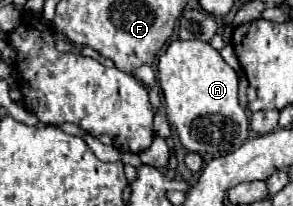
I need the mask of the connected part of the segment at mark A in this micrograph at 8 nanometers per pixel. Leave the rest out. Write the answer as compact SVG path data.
M198 39L172 41L166 51L158 57L158 83L164 95L166 117L170 127L178 133L180 143L202 157L220 157L238 149L248 139L248 117L238 103L238 77L236 71L220 57L220 53L210 43L200 43Z

